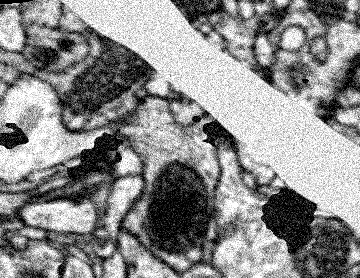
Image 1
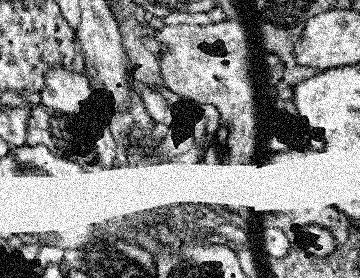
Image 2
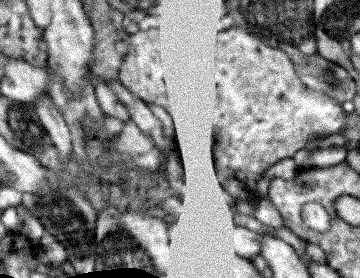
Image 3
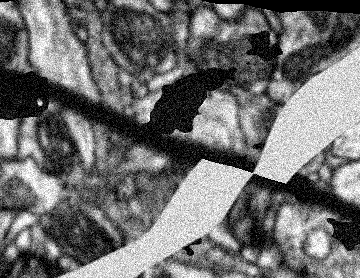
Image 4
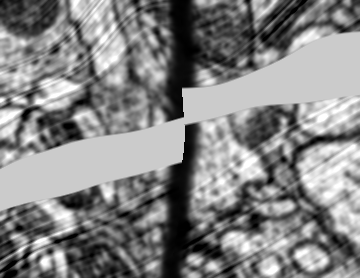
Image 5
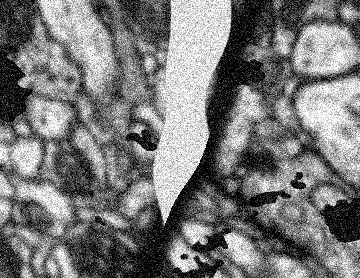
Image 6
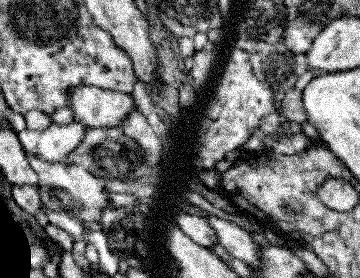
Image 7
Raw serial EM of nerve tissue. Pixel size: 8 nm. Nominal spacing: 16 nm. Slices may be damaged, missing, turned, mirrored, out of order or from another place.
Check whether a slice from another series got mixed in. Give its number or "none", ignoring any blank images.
1

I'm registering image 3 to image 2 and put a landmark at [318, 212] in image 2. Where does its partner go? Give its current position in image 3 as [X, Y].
[349, 183]

